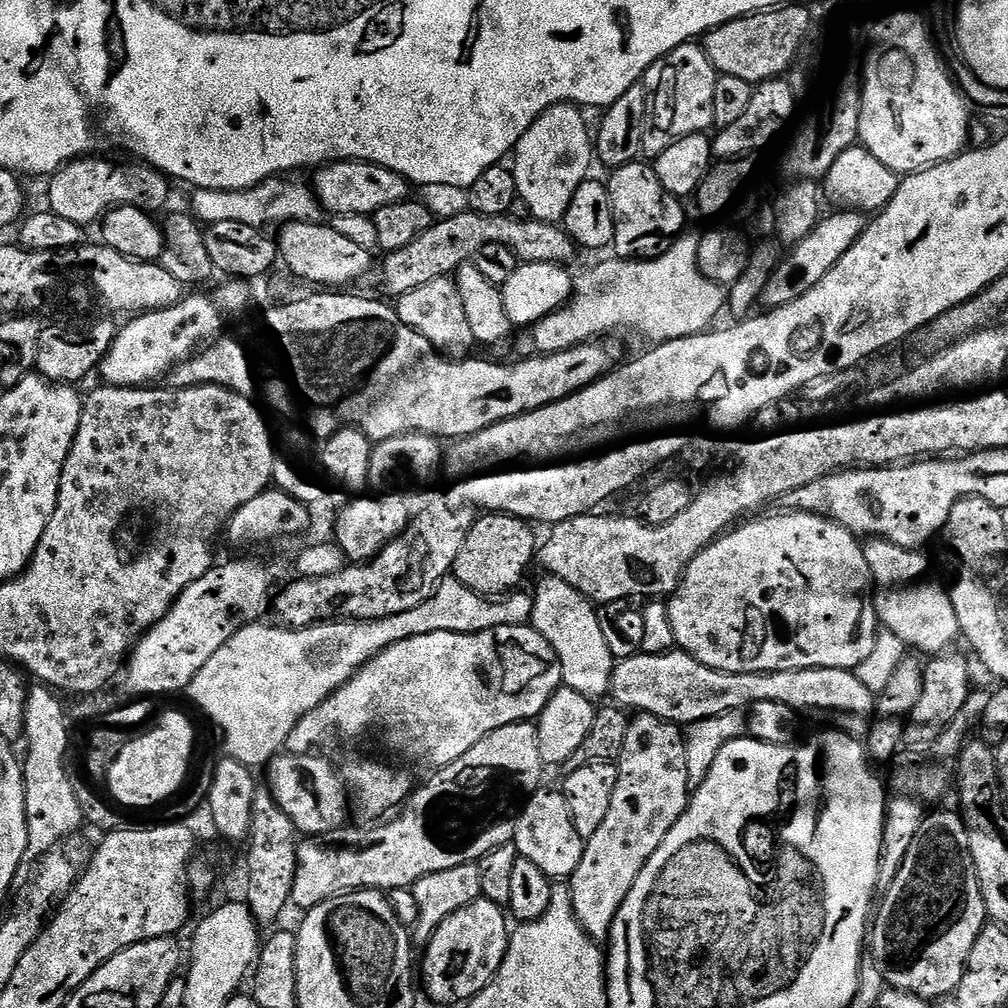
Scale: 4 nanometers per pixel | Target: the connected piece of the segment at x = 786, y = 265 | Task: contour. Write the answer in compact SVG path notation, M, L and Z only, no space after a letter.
M836 210L831 214L833 216L825 215L821 218L814 230L810 230L810 234L802 238L802 242L787 249L786 255L774 270L774 274L770 274L770 282L766 282L766 288L760 295L759 303L764 304L765 309L781 308L794 302L794 298L802 298L802 294L818 286L818 282L822 282L822 278L826 278L826 274L830 274L833 266L840 261L842 254L846 254L846 250L850 250L850 246L858 242L866 227L865 213Z

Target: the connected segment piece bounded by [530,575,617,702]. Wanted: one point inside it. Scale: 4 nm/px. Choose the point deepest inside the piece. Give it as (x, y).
(570, 623)

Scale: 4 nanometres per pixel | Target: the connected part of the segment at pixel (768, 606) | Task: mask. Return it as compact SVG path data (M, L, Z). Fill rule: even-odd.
M789 511L788 516L768 516L765 520L756 520L760 518L752 518L747 522L741 523L739 526L733 527L724 533L719 540L709 544L707 548L703 548L700 553L690 562L690 566L684 572L684 579L676 588L674 595L667 601L668 614L670 616L670 626L674 630L674 638L676 639L676 648L685 652L687 656L692 656L698 662L702 662L702 666L710 666L719 672L729 672L730 674L754 674L755 672L781 672L782 670L810 670L811 668L846 668L855 670L859 664L866 662L866 658L870 658L870 654L876 645L876 633L878 631L878 621L876 616L876 607L873 604L873 597L870 595L870 575L864 550L861 541L852 533L845 531L844 528L837 527L829 520L823 520L820 516L811 516L805 512Z

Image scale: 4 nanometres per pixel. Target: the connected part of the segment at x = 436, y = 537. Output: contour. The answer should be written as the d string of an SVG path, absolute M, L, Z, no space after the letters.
M436 496L409 519L404 532L395 536L374 559L362 564L349 563L334 574L292 578L280 593L275 593L275 619L285 628L310 628L313 624L339 620L369 622L388 620L391 616L407 617L429 600L450 575L454 558L458 558L466 543L466 534L470 534L478 519L477 509L468 504Z

